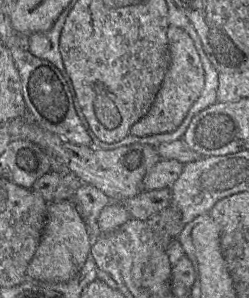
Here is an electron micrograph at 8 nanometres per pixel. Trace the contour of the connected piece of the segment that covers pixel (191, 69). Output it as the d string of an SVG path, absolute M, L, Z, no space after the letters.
M169 25L167 40L170 64L150 109L131 127L130 134L137 137L169 133L176 130L204 87L204 70L195 45L187 32L179 27Z

